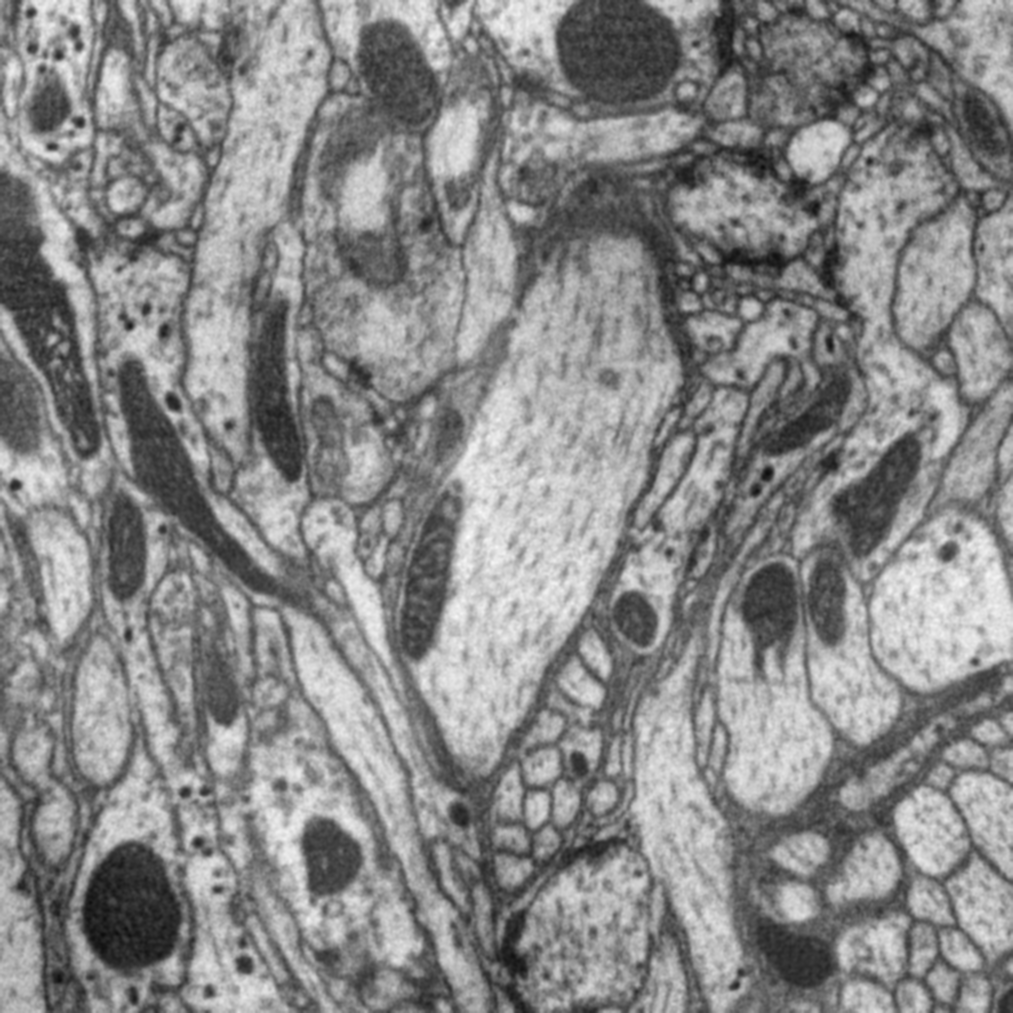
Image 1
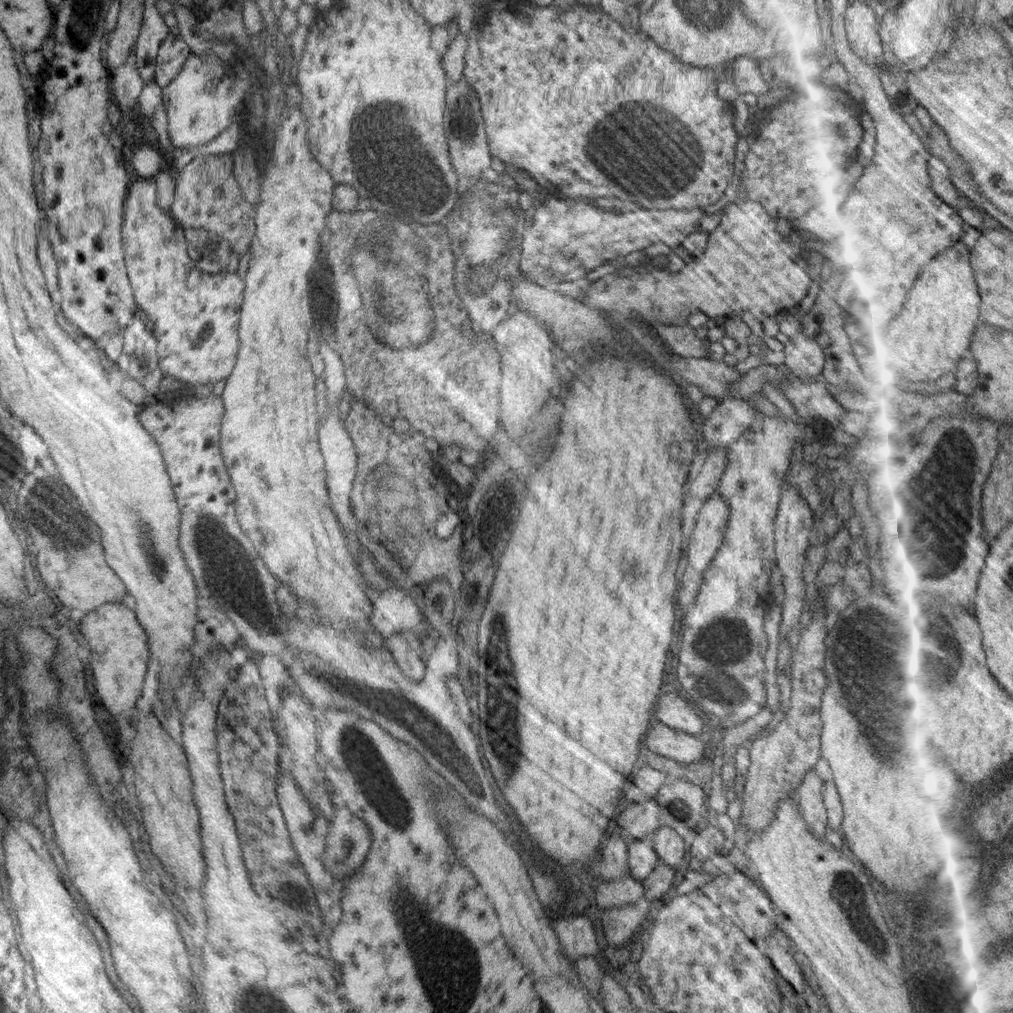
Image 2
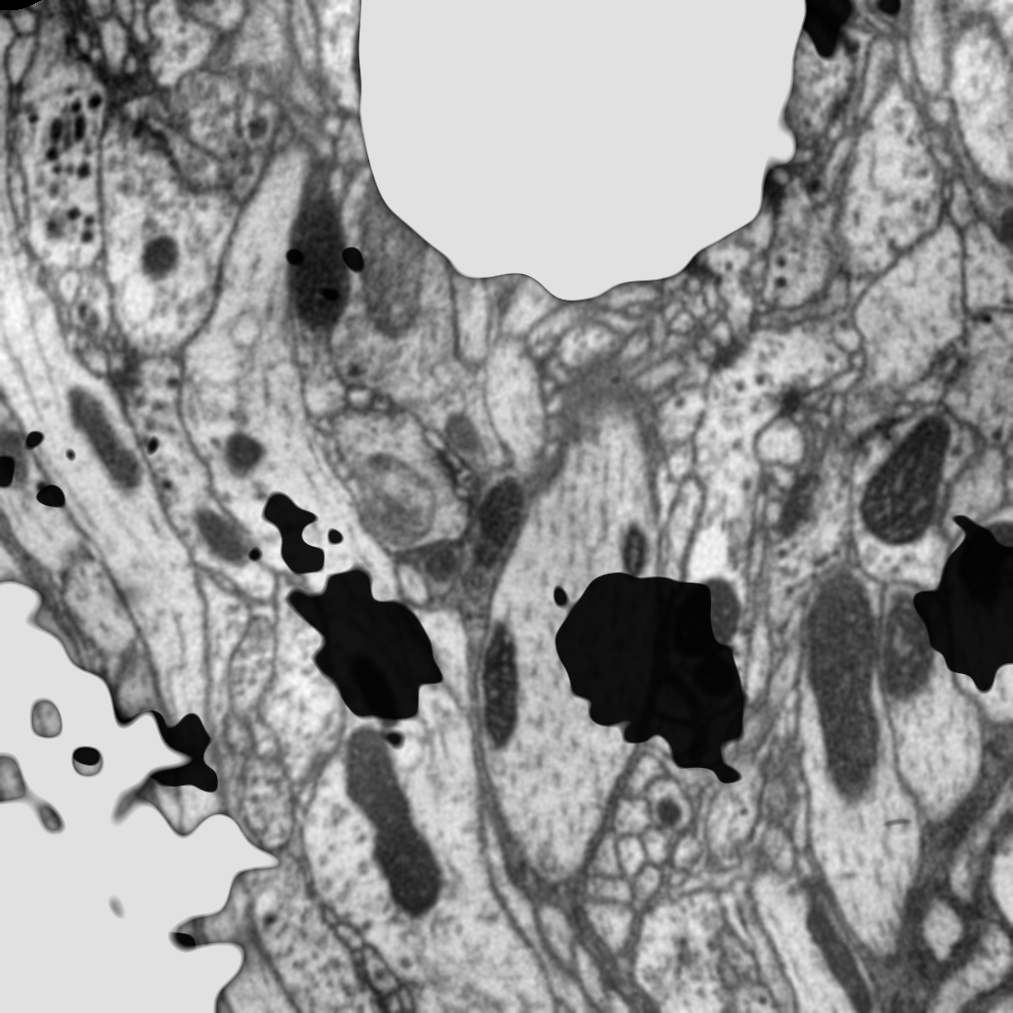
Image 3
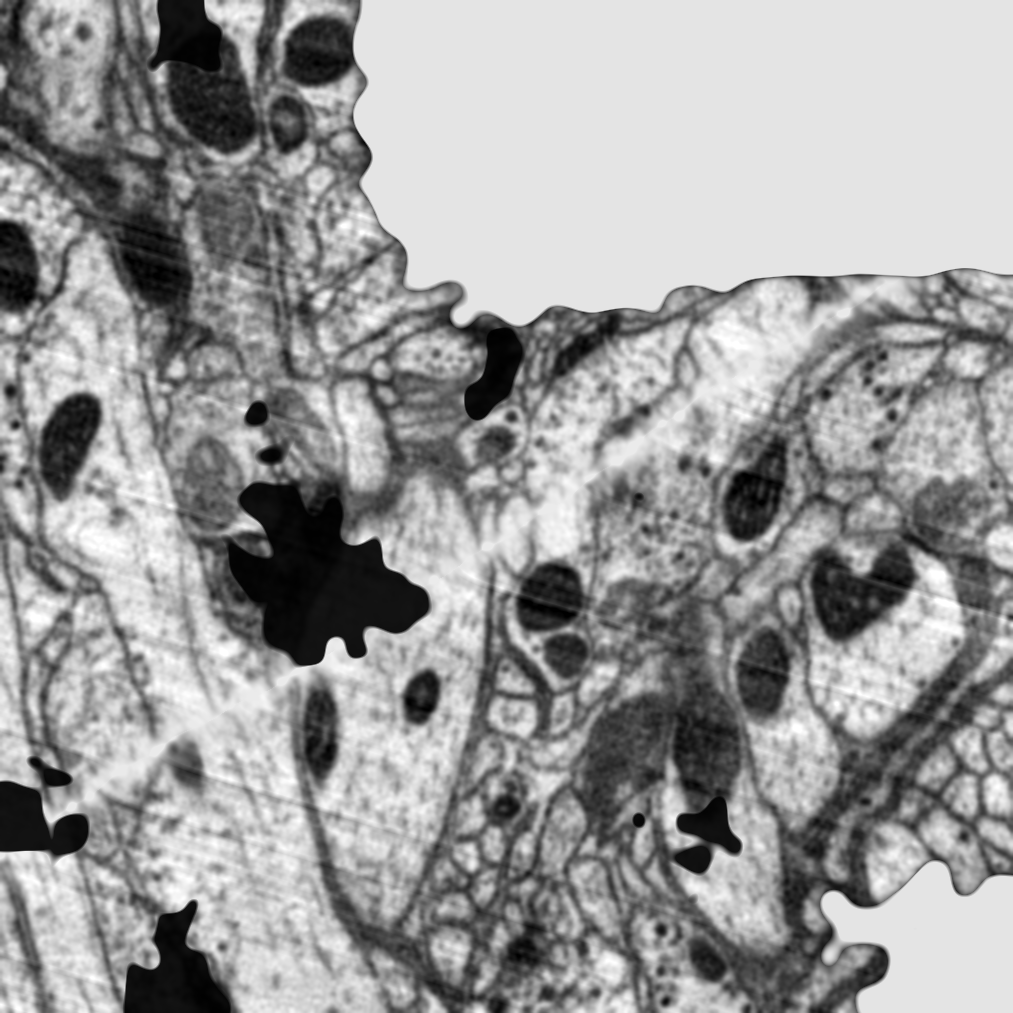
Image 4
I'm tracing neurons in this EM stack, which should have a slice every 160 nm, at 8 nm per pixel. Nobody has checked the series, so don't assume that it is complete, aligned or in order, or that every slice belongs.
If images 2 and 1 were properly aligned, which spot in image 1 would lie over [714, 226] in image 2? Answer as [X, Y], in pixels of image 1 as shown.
[685, 143]

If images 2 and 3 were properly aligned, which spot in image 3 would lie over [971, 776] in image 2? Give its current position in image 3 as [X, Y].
[929, 776]

